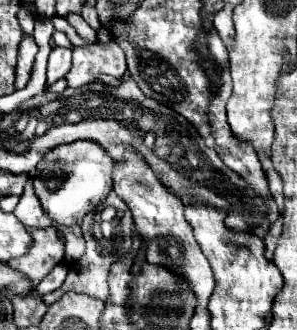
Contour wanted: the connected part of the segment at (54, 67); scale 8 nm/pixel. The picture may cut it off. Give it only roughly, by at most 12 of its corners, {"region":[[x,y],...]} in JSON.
{"region":[[54,48],[48,58],[48,84],[72,68],[72,50]]}

